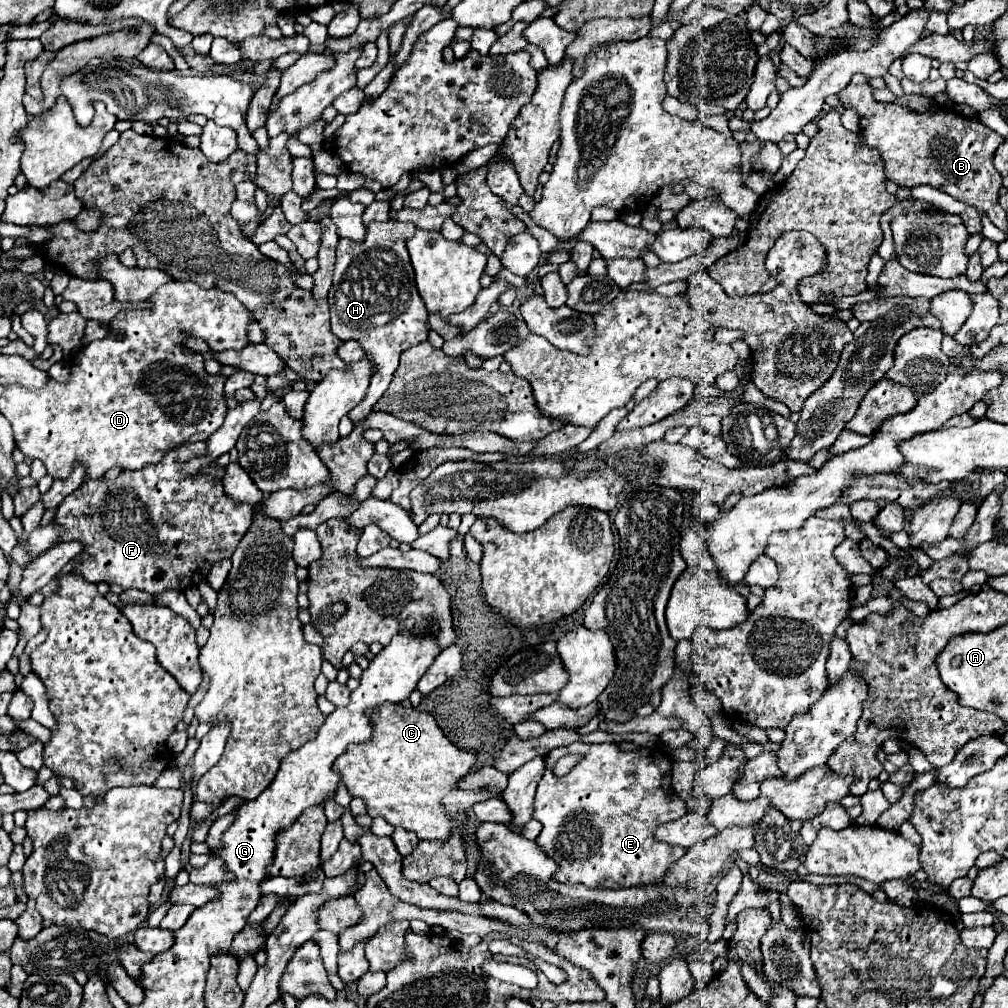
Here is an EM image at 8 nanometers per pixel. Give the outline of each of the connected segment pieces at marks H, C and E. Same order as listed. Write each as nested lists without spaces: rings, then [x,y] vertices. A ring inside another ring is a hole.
[[[372,222],[364,242],[350,242],[342,238],[336,246],[334,282],[328,292],[332,332],[340,340],[356,340],[370,354],[376,372],[370,380],[362,402],[348,412],[352,424],[362,422],[372,406],[386,392],[392,374],[398,368],[398,358],[404,350],[420,344],[428,336],[428,314],[416,290],[414,270],[406,250],[406,240],[414,236],[410,222]]]
[[[382,704],[372,710],[370,720],[370,740],[350,744],[334,762],[334,770],[340,774],[348,794],[366,802],[370,818],[386,818],[392,826],[416,832],[420,840],[446,840],[450,836],[450,820],[442,810],[442,796],[454,790],[456,782],[472,770],[476,756],[458,750],[428,712]]]
[[[574,742],[570,746],[552,750],[550,754],[546,754],[544,760],[546,770],[538,784],[534,802],[534,818],[542,824],[542,832],[540,838],[536,838],[536,844],[544,850],[548,858],[554,858],[554,862],[558,864],[554,880],[580,882],[586,888],[606,890],[654,884],[662,880],[670,864],[686,854],[686,848],[672,846],[654,838],[654,830],[660,824],[678,820],[688,812],[686,802],[678,794],[662,788],[662,780],[672,768],[672,758],[662,744],[656,744],[652,748],[638,748],[634,752],[622,752],[616,744]],[[566,754],[584,754],[584,758],[572,768],[570,774],[566,774],[564,778],[556,778],[552,774],[552,766]]]

